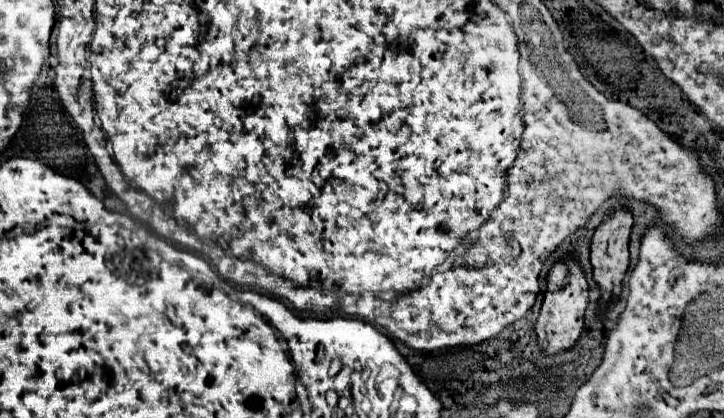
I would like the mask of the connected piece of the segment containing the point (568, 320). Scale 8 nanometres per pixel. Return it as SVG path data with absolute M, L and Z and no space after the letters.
M575 259L557 263L549 271L543 307L535 325L537 345L545 355L557 355L577 345L579 335L583 331L583 313L587 309L587 301L589 301L589 285L583 271L579 269L579 263Z

